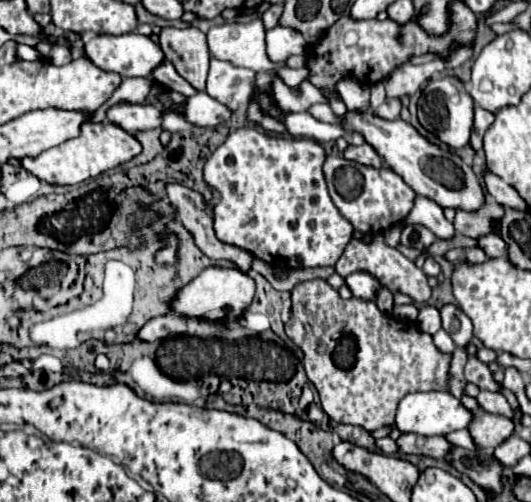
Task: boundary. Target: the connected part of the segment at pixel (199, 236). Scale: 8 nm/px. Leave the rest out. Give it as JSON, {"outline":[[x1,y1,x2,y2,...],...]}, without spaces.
{"outline":[[166,183,166,193,168,201,178,209,178,217,182,223,194,233,196,245,210,257,210,259,228,259,236,263,240,271,250,271,252,263,252,253,228,245,220,241,214,233,214,215,206,209,204,197,180,183]]}

